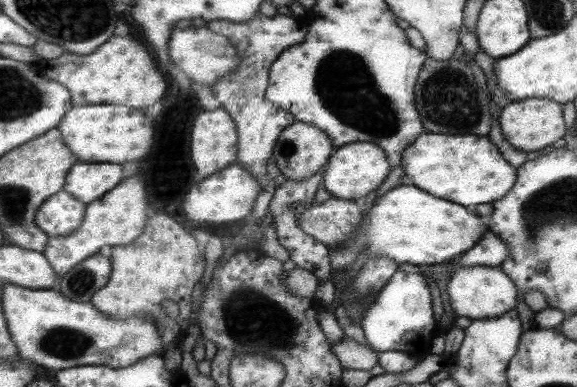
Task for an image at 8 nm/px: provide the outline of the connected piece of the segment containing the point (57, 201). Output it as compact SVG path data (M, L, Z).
M68 191L51 195L38 211L38 224L50 237L74 234L83 225L87 204Z

